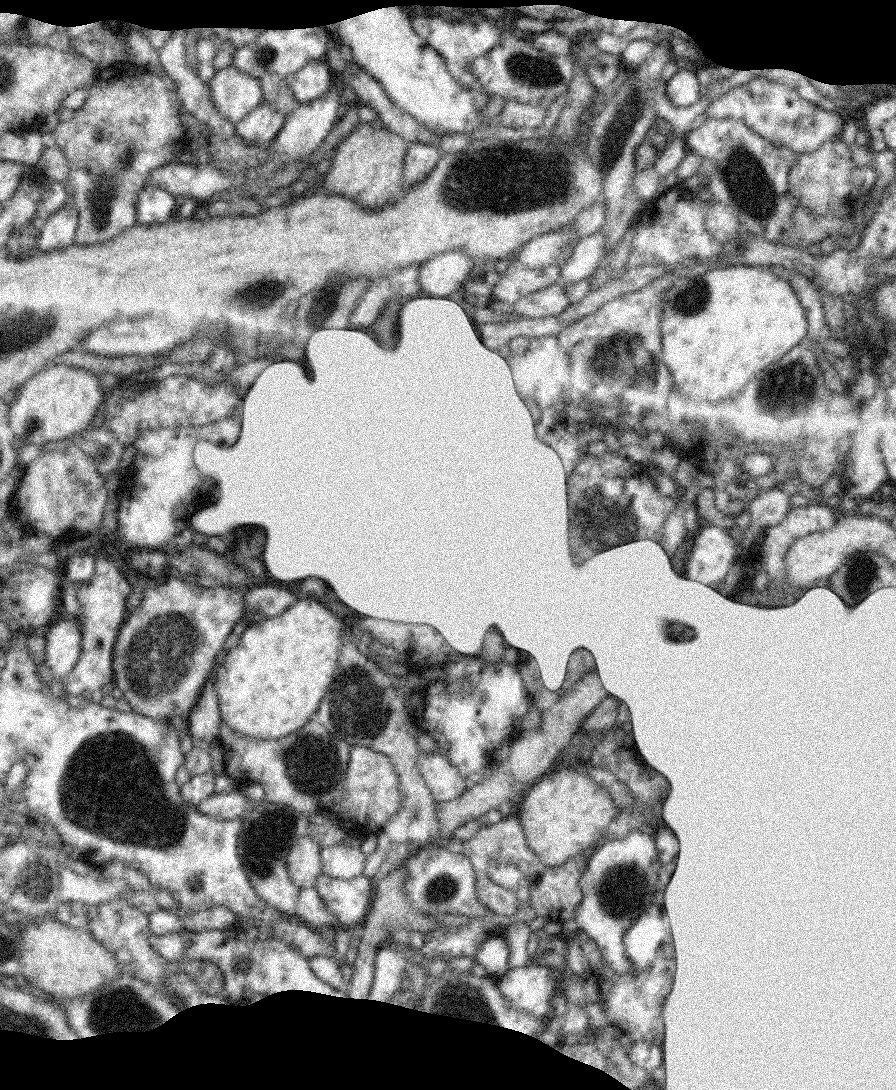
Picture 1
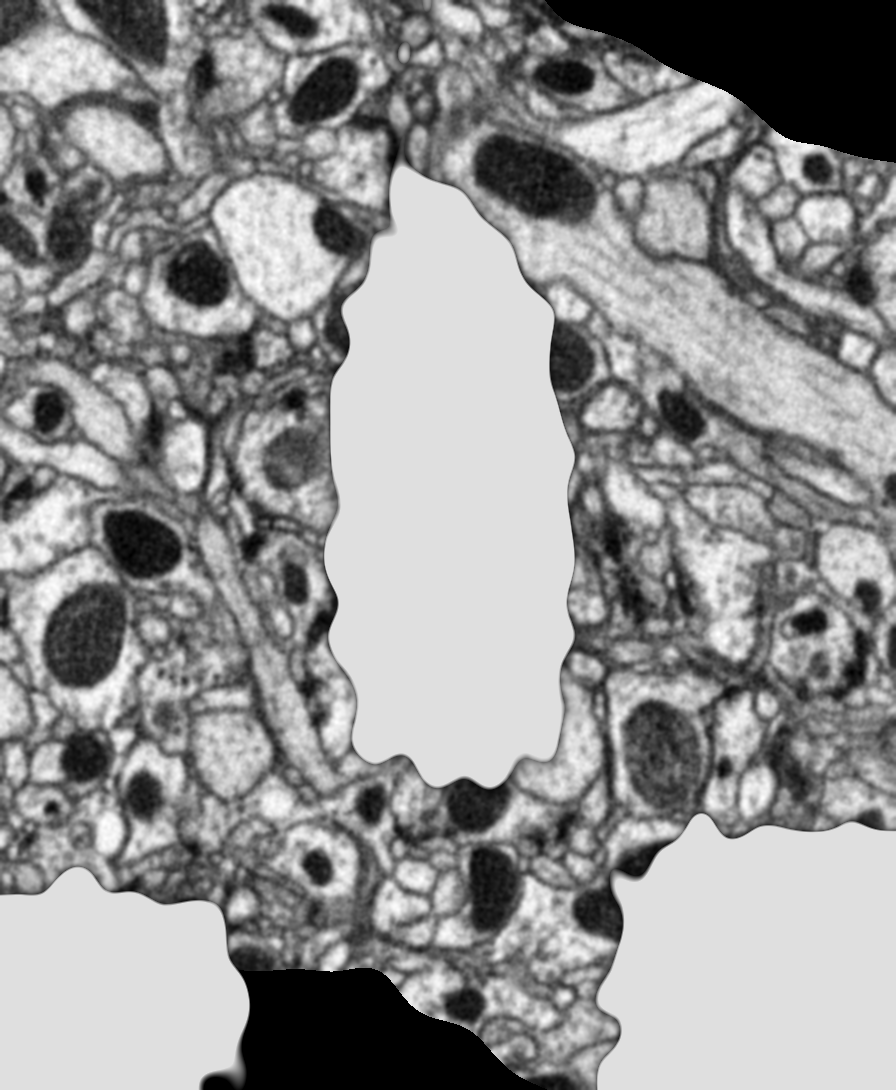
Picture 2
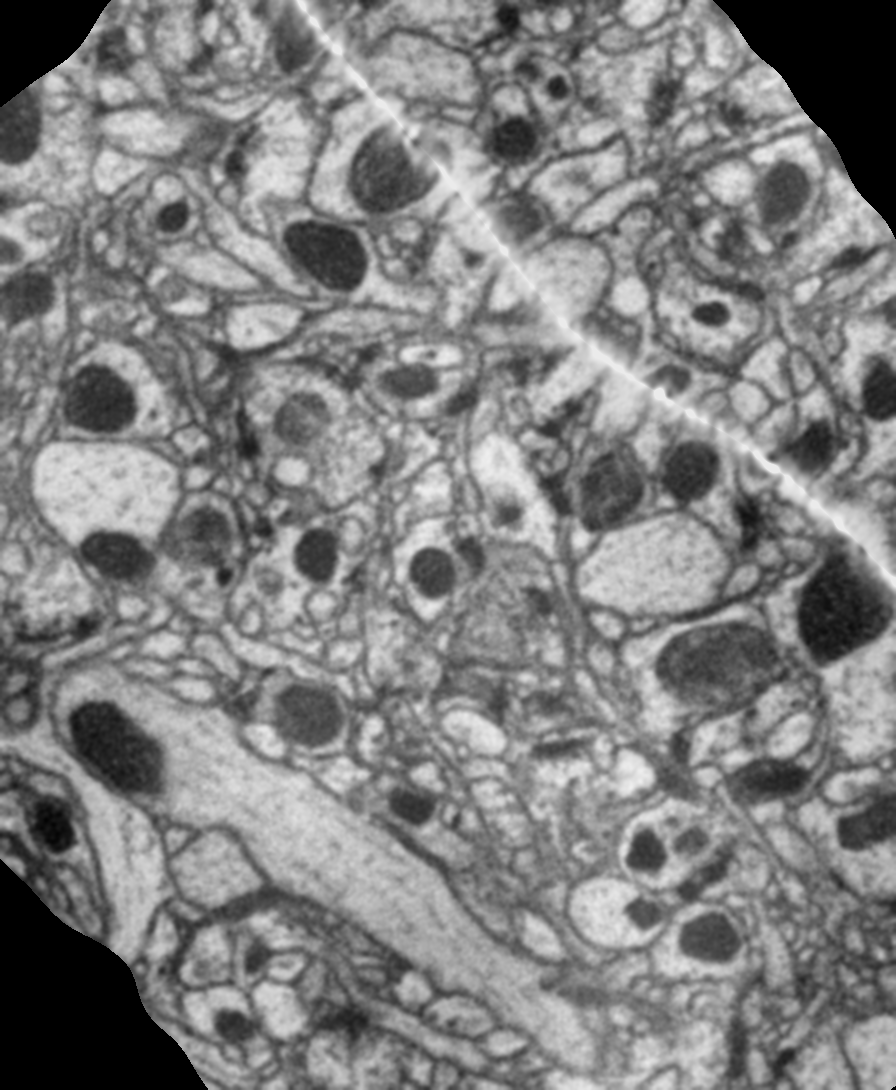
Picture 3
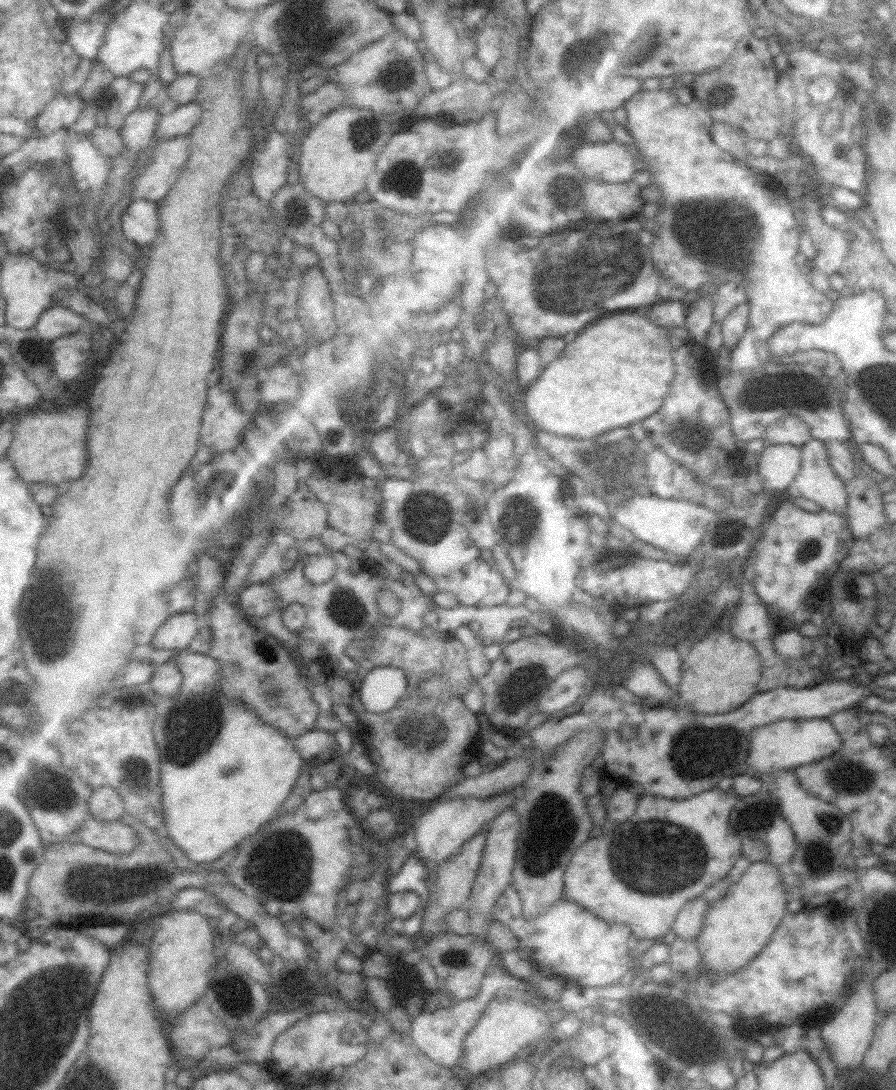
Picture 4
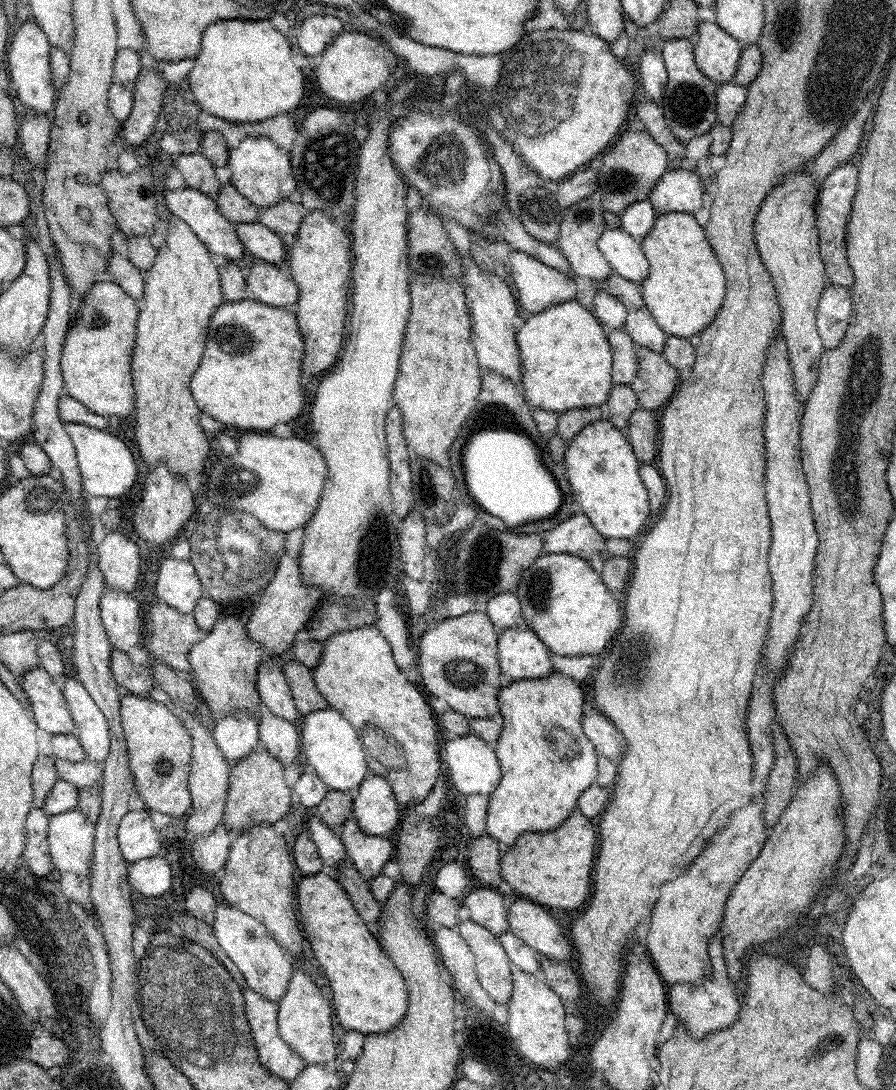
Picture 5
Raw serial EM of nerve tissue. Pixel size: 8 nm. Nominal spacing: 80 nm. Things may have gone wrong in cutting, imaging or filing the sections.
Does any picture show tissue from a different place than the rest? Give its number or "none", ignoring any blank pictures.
5

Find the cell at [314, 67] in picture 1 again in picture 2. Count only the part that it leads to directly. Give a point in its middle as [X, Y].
[756, 174]

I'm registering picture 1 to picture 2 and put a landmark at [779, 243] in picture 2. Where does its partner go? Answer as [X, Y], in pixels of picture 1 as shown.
[265, 141]

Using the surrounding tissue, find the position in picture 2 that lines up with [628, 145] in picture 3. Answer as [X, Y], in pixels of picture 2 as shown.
[134, 855]

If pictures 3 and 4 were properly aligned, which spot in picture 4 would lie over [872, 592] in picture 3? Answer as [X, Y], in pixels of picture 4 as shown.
[750, 224]

